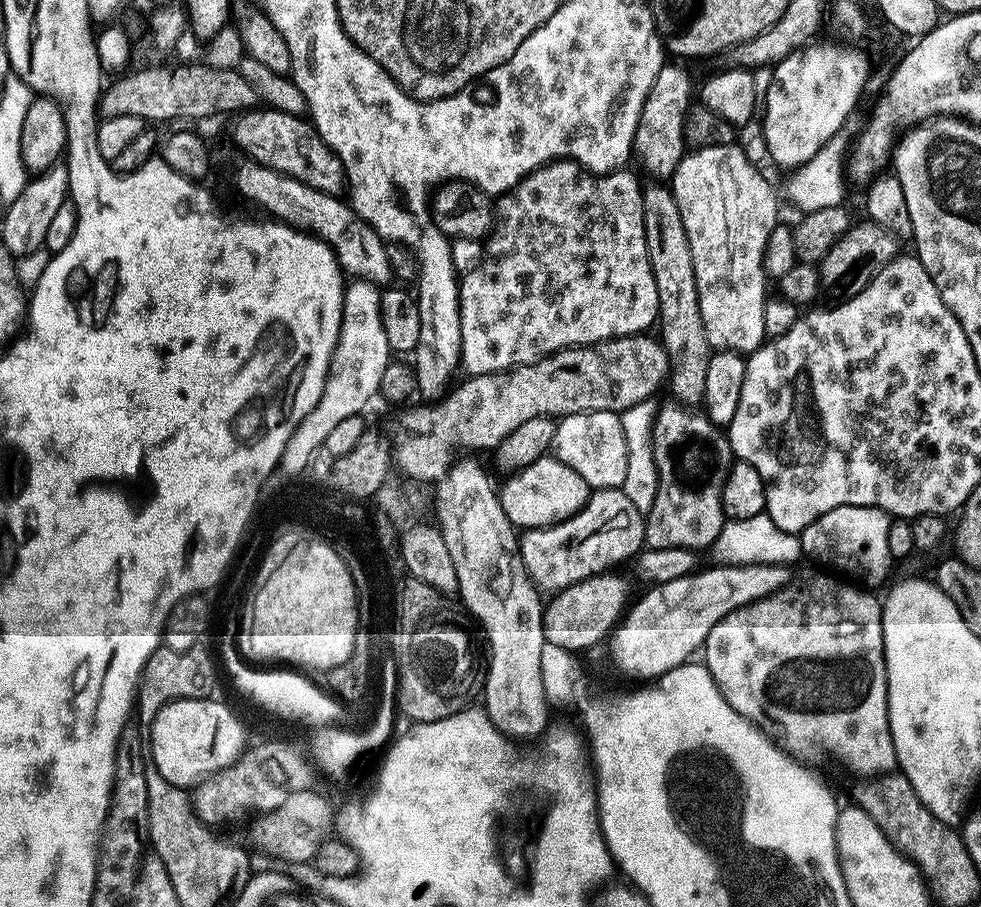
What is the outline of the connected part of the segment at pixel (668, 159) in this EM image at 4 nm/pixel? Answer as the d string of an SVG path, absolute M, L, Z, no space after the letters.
M676 62L665 63L660 69L658 78L654 82L654 86L650 86L650 94L646 94L646 102L640 111L638 118L638 126L636 127L636 143L634 145L635 159L640 159L640 164L646 171L652 175L657 181L664 182L671 178L676 167L679 166L680 160L686 154L686 145L684 143L684 119L690 107L690 101L694 96L694 88L688 82L688 76L679 68L678 65L672 64Z

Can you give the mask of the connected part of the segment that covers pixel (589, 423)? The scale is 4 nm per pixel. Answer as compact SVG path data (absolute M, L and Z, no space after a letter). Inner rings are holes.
M579 412L573 416L563 417L557 423L552 448L556 459L570 466L574 474L578 474L587 482L589 489L623 489L628 469L628 451L626 434L622 430L622 422L617 413Z

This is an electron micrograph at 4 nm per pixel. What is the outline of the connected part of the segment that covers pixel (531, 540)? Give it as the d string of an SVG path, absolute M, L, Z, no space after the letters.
M588 508L549 528L529 528L519 537L520 557L528 571L528 579L544 594L555 594L614 566L614 556L604 550L604 530L596 528L590 534Z

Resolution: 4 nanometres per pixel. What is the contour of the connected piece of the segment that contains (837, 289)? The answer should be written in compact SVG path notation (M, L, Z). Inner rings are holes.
M853 223L818 265L819 291L832 299L829 301L843 302L856 296L897 255L897 237L881 224L867 223Z

